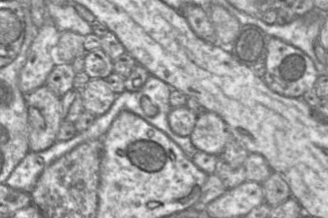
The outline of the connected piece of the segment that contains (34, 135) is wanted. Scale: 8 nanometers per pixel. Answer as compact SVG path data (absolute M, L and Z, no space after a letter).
M46 85L25 95L30 151L40 152L57 142L57 134L62 125L61 98Z

